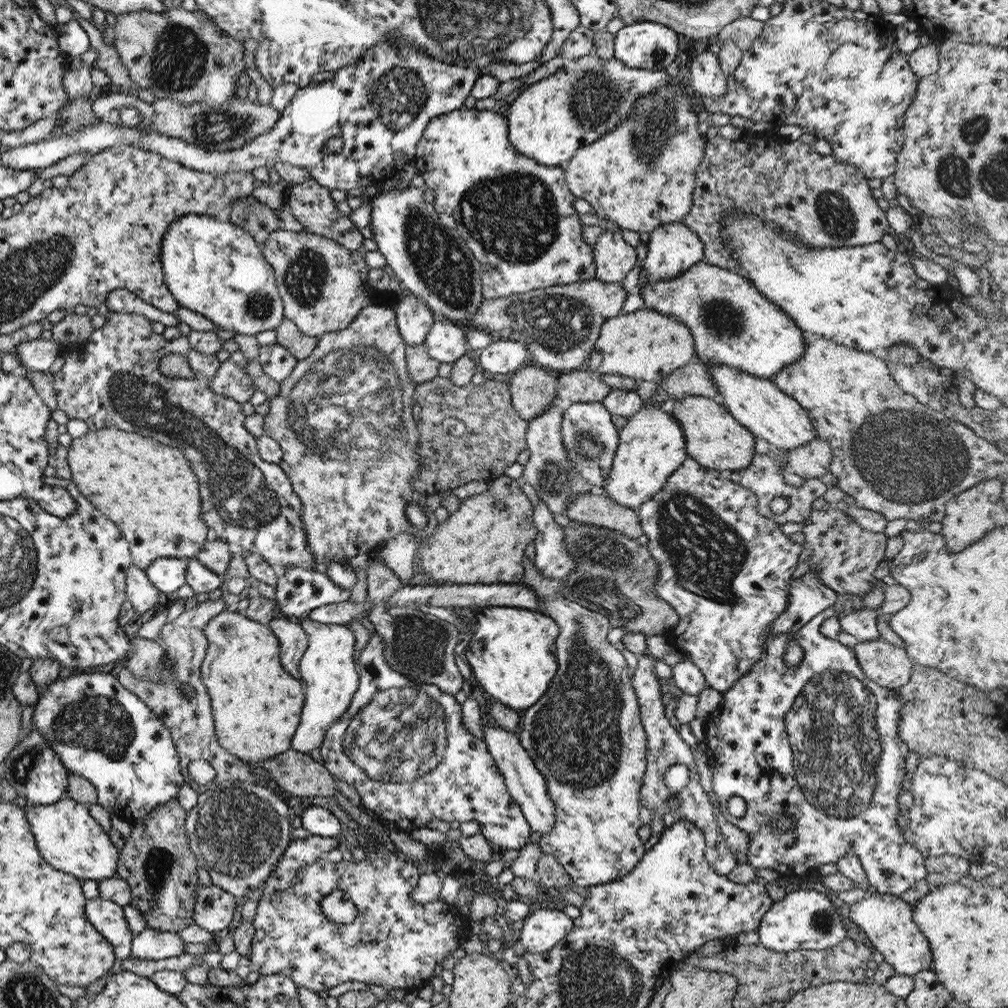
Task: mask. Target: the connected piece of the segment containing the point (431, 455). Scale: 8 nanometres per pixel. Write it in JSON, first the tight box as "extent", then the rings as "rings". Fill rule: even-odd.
{"extent":[411,376,528,494],"rings":[[[436,376],[415,387],[415,419],[419,443],[419,468],[417,478],[411,482],[411,488],[416,492],[427,494],[443,493],[457,488],[473,480],[493,482],[503,476],[507,465],[515,462],[517,453],[526,448],[525,432],[528,421],[523,420],[510,403],[508,384],[487,379],[482,384],[474,385],[469,382],[465,386],[455,386],[447,377]]]}

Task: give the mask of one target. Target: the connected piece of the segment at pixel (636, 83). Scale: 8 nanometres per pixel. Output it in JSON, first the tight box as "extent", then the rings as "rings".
{"extent":[501,51,671,166],"rings":[[[591,51],[577,59],[564,60],[564,67],[527,85],[512,102],[501,106],[509,142],[518,153],[543,166],[563,166],[577,148],[619,126],[633,112],[633,102],[671,82],[665,69],[625,66],[615,57],[602,59]]]}

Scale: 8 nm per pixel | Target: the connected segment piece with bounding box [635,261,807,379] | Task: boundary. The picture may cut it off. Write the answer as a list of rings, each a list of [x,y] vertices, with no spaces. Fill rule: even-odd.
[[[700,261],[672,280],[645,284],[641,270],[635,291],[643,297],[644,308],[671,317],[689,329],[695,359],[701,363],[725,364],[755,378],[771,379],[805,349],[805,332],[740,273]]]

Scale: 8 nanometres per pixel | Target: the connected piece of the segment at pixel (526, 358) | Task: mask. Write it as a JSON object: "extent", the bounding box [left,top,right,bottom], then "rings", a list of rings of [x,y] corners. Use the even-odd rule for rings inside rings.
{"extent":[477,339,530,374],"rings":[[[493,339],[491,344],[477,351],[477,369],[491,374],[513,373],[530,363],[530,353],[525,344],[508,339]]]}

